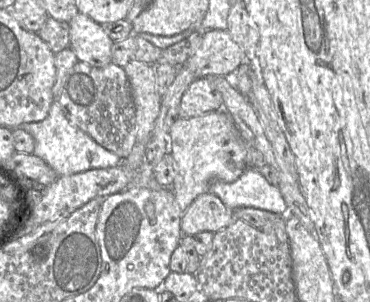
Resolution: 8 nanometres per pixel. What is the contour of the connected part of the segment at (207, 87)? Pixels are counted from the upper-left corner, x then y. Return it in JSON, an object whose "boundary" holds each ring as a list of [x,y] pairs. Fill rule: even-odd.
{"boundary":[[[196,78],[188,86],[180,101],[179,117],[196,117],[223,108],[222,94],[214,87],[210,78]]]}

